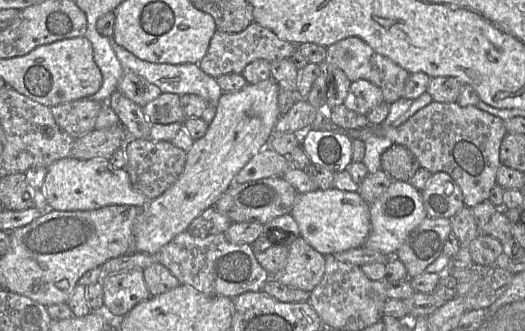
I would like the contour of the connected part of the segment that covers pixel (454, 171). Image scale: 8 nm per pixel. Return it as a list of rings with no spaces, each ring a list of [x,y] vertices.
[[[433,100],[399,127],[368,125],[350,129],[347,136],[365,141],[371,135],[381,135],[405,146],[416,156],[422,168],[432,174],[448,173],[461,188],[465,206],[473,208],[489,199],[491,189],[497,183],[497,172],[501,166],[500,147],[506,134],[505,121],[477,106]]]

